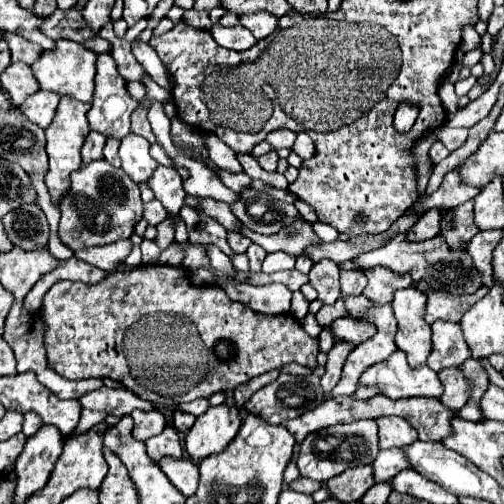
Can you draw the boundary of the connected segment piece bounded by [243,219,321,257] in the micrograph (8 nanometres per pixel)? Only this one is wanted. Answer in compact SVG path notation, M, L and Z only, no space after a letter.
M297 219L295 223L283 227L275 235L259 235L259 233L253 233L251 229L247 229L247 227L243 227L243 235L247 235L253 243L261 245L269 253L285 251L293 257L301 257L301 255L305 255L307 247L321 243L317 233L313 231L313 225L309 221L303 221L303 219Z

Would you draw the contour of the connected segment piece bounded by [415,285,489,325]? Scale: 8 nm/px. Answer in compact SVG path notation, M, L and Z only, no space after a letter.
M415 285L415 287L425 291L427 297L429 297L427 313L425 313L425 321L429 325L433 325L437 319L459 323L463 313L469 307L473 307L481 297L485 297L485 293L489 291L487 287L483 287L477 293L473 293L473 295L453 295L453 293L431 293L427 289L427 285Z

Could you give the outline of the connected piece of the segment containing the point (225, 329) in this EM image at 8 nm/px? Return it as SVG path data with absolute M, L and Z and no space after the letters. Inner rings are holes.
M139 265L129 271L109 273L103 281L87 285L57 281L43 299L41 317L47 323L47 359L55 371L67 379L109 377L155 407L177 407L217 391L233 391L237 385L287 363L317 367L319 339L309 337L293 315L263 315L247 305L231 303L219 287L193 287L191 275L183 267ZM227 341L237 345L237 359L219 359L215 345Z

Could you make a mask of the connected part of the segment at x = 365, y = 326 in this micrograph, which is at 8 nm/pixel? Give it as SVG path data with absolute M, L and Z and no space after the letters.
M341 317L331 323L331 331L335 339L341 341L355 341L355 345L371 339L377 333L377 327L371 325L369 321L353 319L353 317Z

